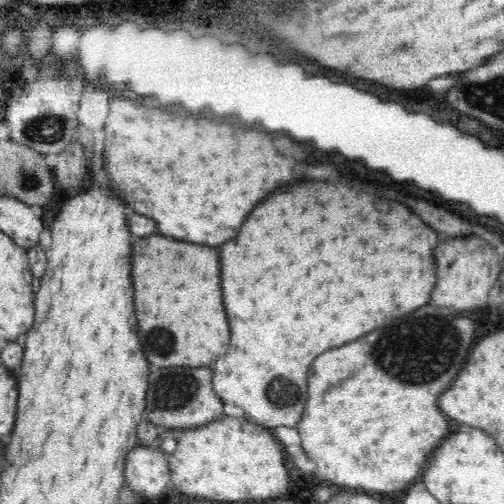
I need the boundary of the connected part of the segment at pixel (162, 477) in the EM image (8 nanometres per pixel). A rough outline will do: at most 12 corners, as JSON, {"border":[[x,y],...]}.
{"border":[[140,421],[124,483],[144,498],[166,492],[166,456],[155,447],[160,428]]}

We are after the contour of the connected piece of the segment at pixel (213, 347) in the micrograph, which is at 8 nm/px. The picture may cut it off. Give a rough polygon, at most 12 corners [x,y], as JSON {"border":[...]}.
{"border":[[150,234],[132,286],[148,362],[228,350],[220,258]]}

